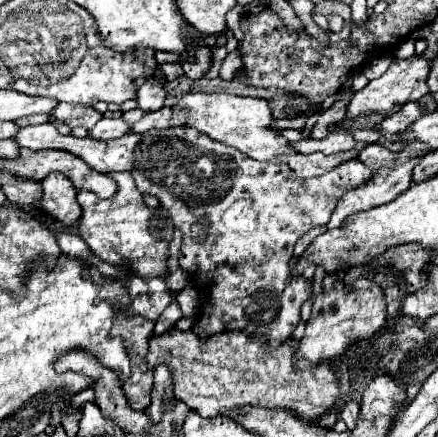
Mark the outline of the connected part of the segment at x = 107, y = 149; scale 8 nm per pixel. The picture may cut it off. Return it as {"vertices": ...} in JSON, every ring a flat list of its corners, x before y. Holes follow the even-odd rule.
{"vertices":[[52,123,44,125,30,125,22,127,16,135,16,143,20,147,28,149,62,149,78,155,84,159,92,169,100,173,114,173,114,171,128,171,138,191,154,195,160,205,168,211,174,225,182,231,182,247,180,247,180,267,190,273,194,279,208,281,206,283,206,303,202,303,202,319,212,321,246,321,246,333,264,333,268,335,268,345,278,347,284,343,300,323,300,305,310,297,312,283,288,283,286,279,290,275,290,259,294,243,308,233,316,225,326,225,330,221,330,215,338,203,338,199,348,191,362,183,366,183,374,171,370,171,364,163,358,159,340,163,330,173,322,177,310,177,310,179,298,179,294,173,282,163,280,159,274,161,254,161,246,159,246,155,234,151,234,147,228,147,224,143,214,143,214,139,202,135,200,131,194,131,192,127,174,127,174,129,152,129,146,133,130,133,120,139,92,139,84,137,78,139,74,135,60,135,58,129],[206,217,208,233,202,243,194,239,190,227]]}

